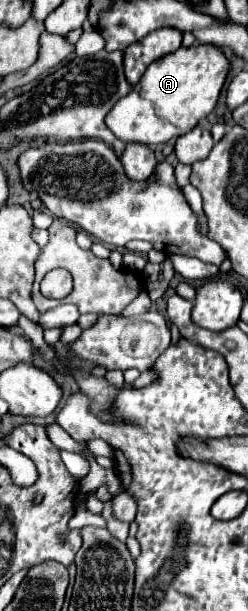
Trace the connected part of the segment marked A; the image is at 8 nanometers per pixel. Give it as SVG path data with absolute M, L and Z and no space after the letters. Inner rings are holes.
M195 44L191 48L179 48L177 52L149 64L133 90L105 116L105 124L123 142L147 146L165 144L183 136L197 126L201 118L213 112L227 72L229 60L217 46Z

